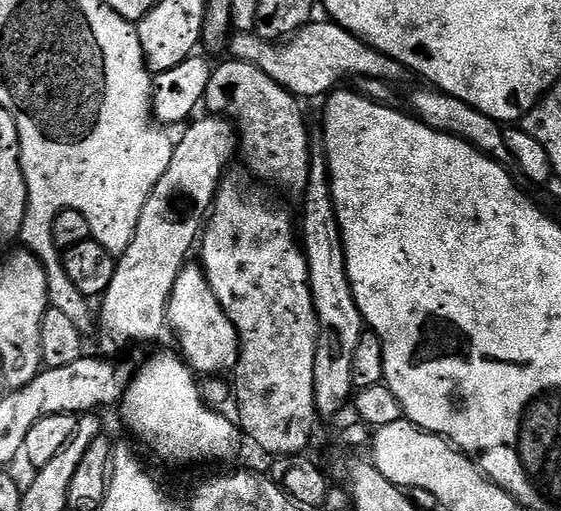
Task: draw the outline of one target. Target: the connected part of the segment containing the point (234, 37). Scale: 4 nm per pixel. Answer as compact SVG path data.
M311 21L285 41L261 39L257 33L239 31L231 34L228 51L237 62L256 65L256 69L268 73L272 81L302 101L321 100L329 96L341 84L338 83L341 79L382 79L391 85L398 85L402 78L407 78L408 72L401 63L369 47L364 40L357 39L338 23L325 22Z

